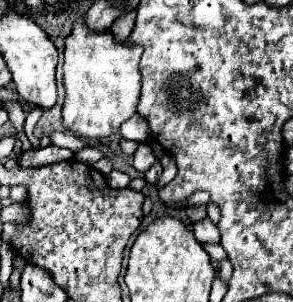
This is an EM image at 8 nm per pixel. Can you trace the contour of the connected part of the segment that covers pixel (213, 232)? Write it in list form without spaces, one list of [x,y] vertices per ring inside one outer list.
[[[203,218],[195,224],[195,238],[199,242],[211,242],[217,244],[219,242],[219,228],[217,224],[213,224],[209,218]]]

